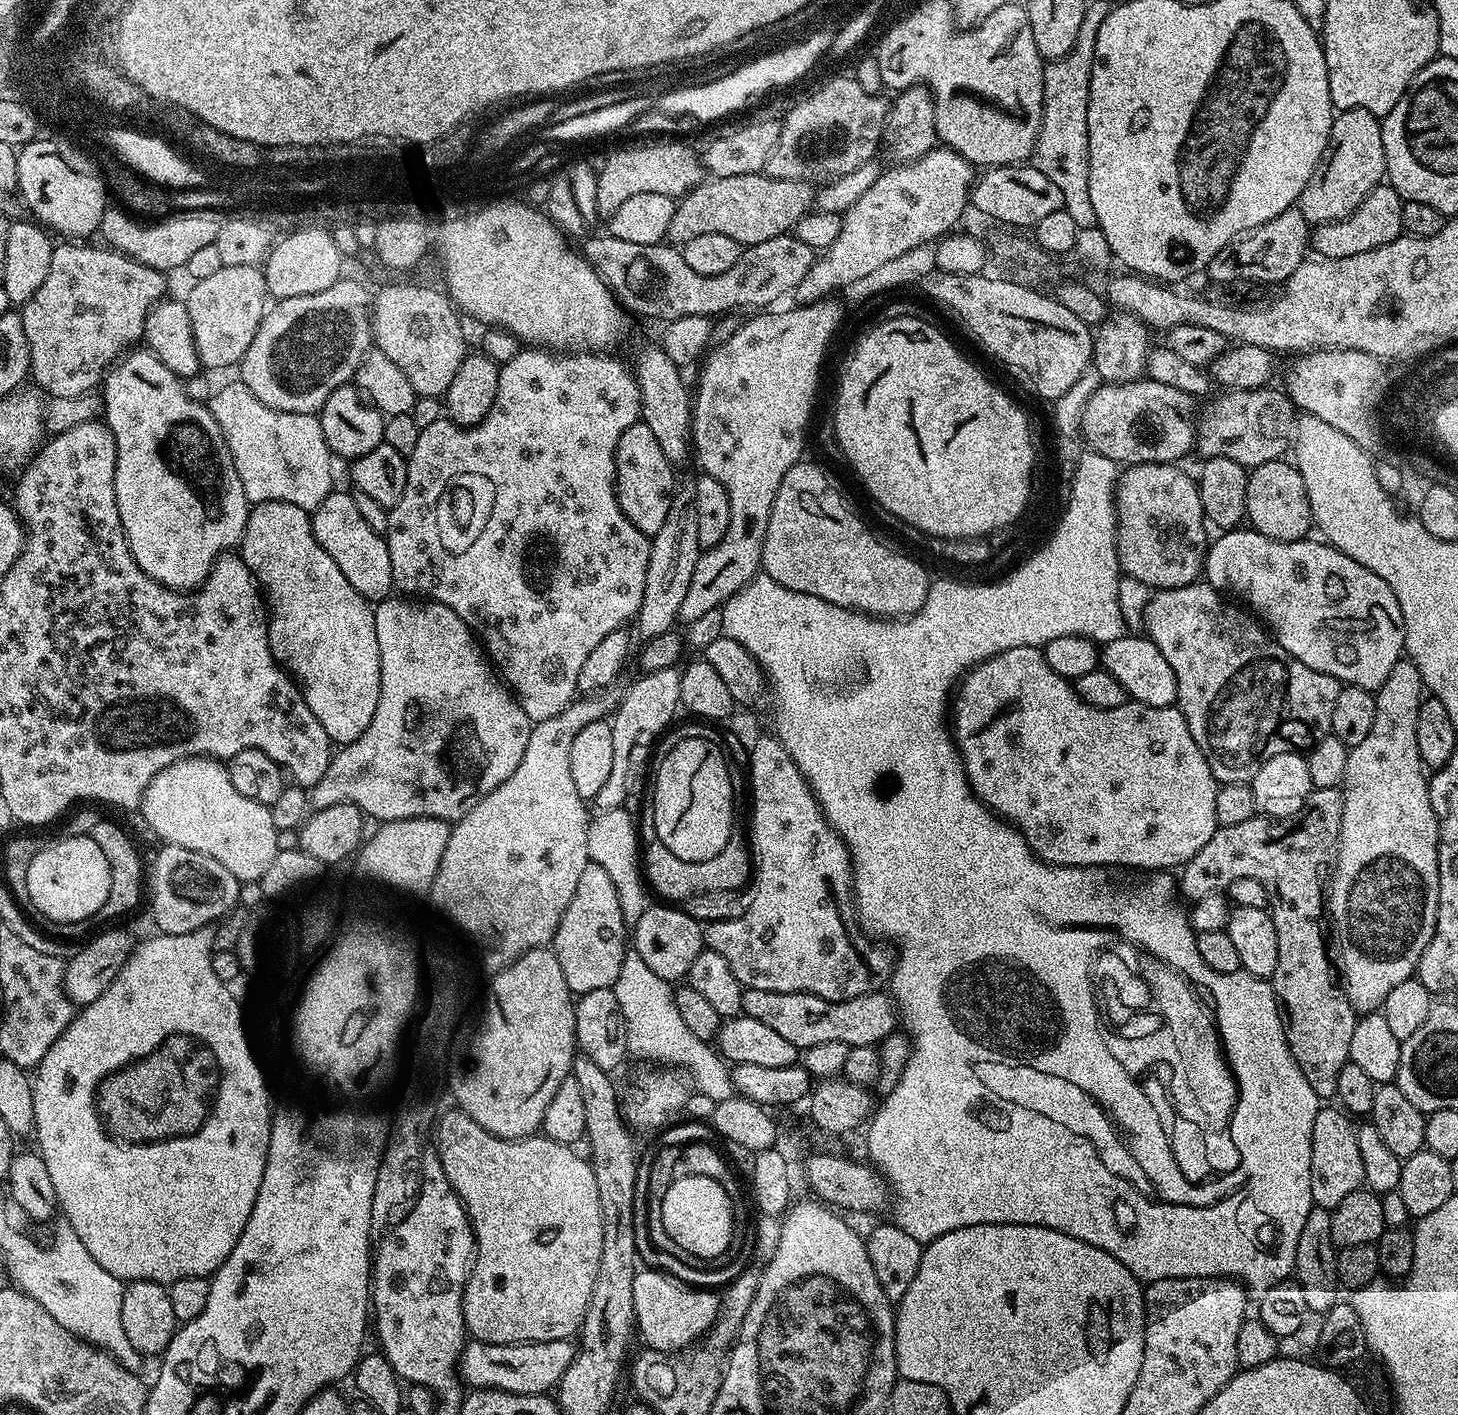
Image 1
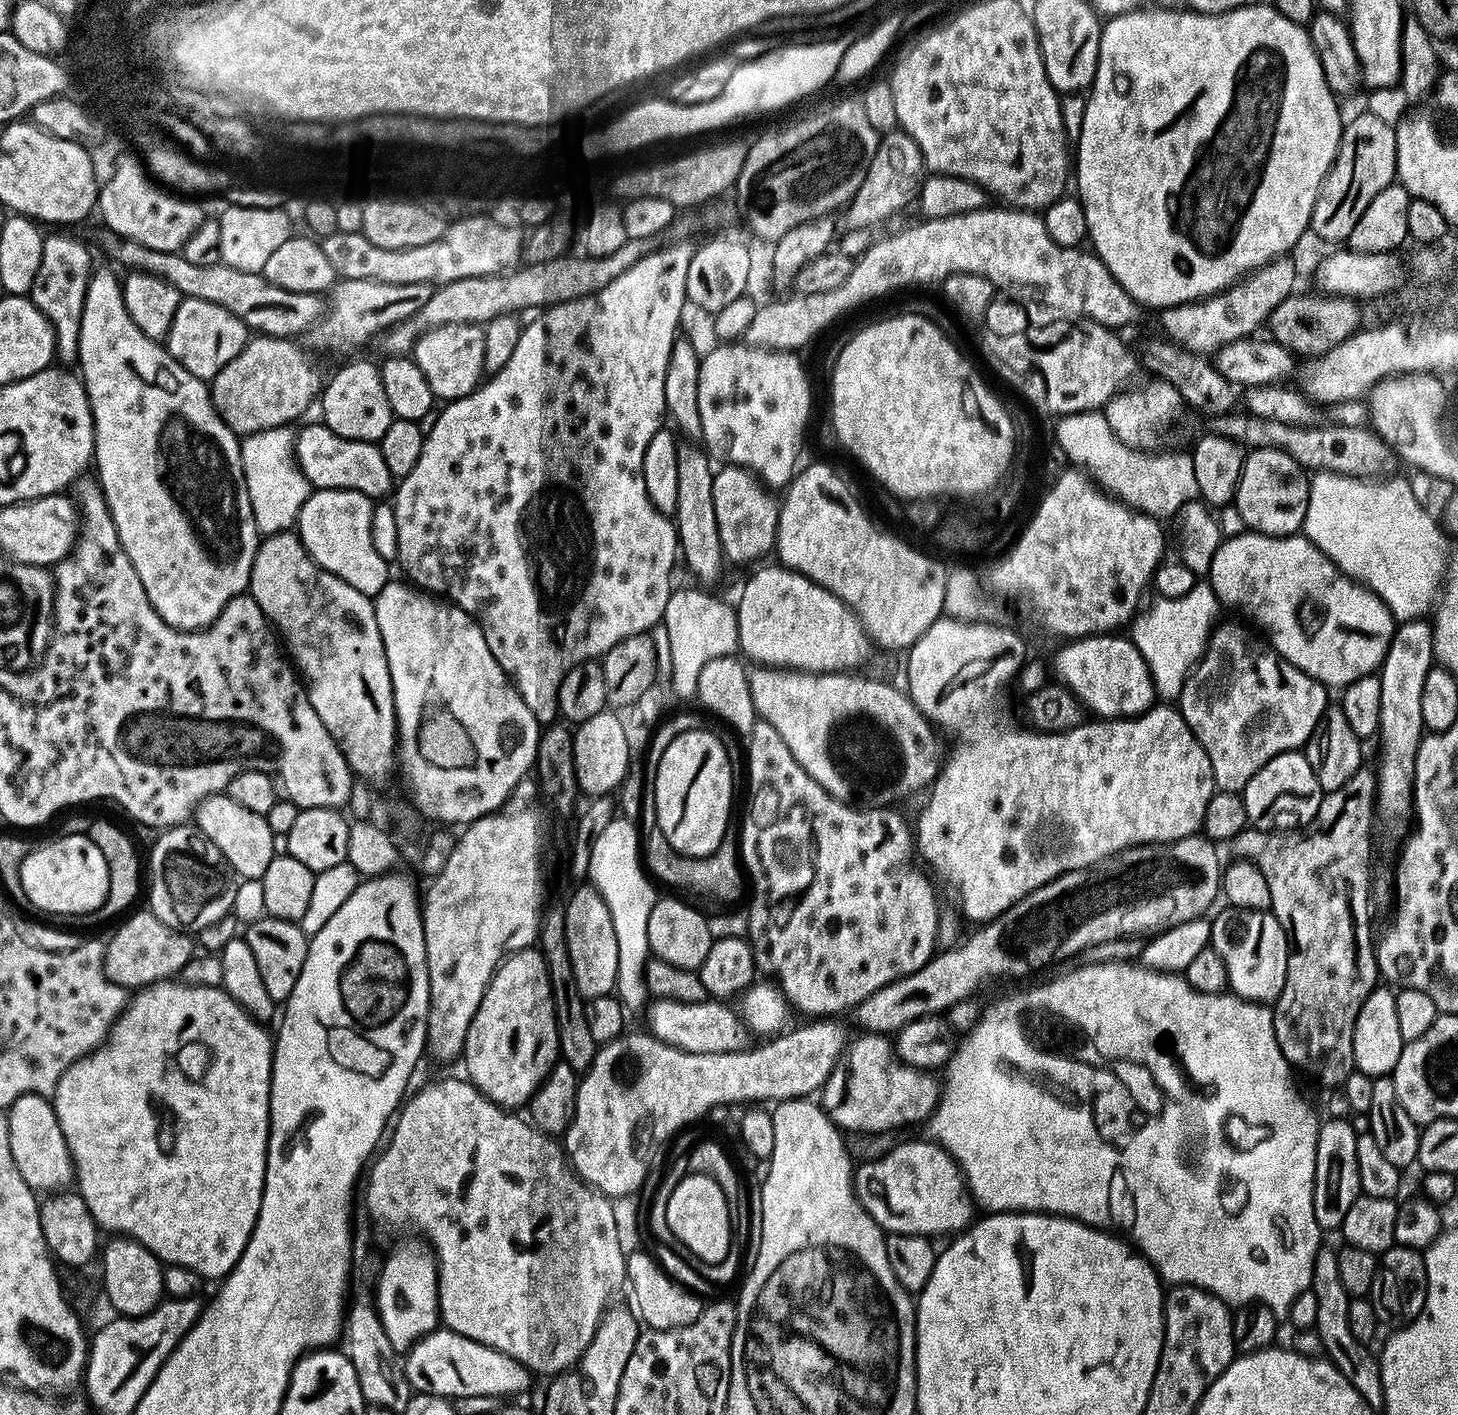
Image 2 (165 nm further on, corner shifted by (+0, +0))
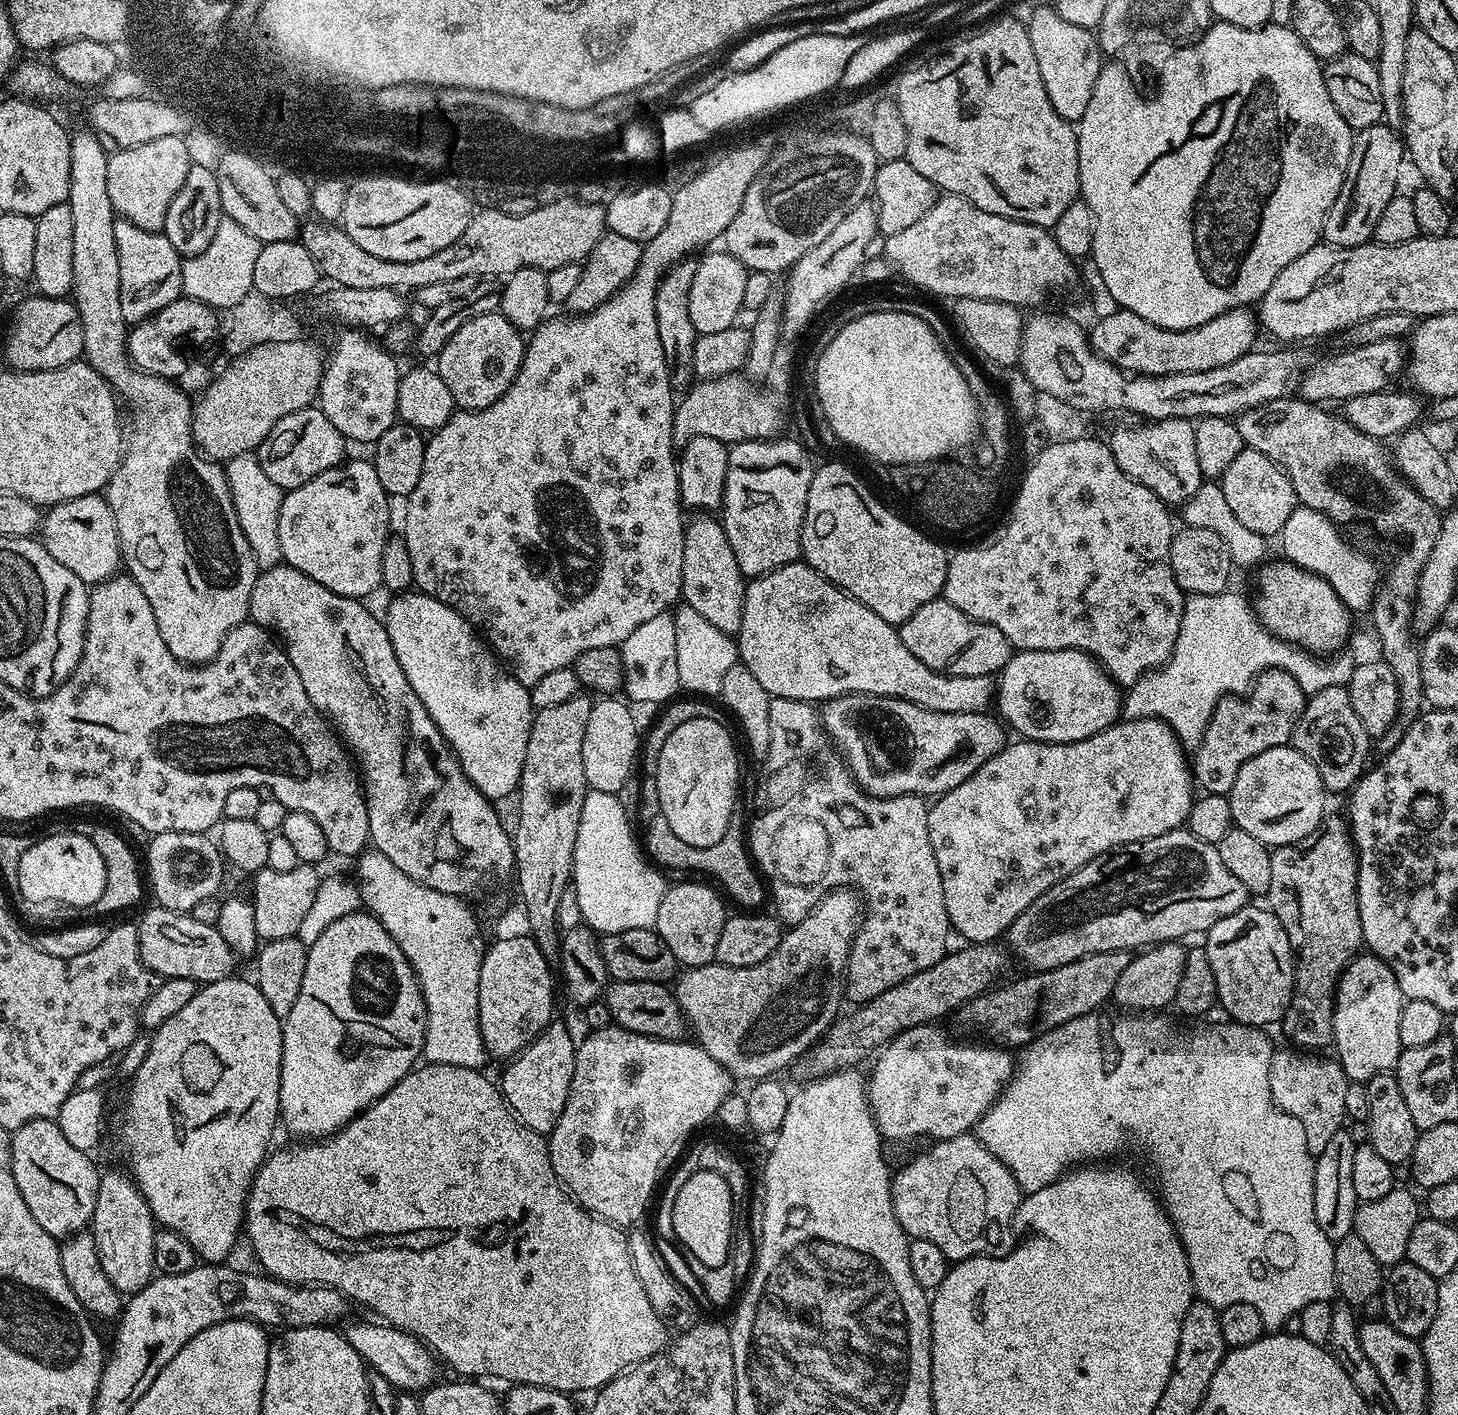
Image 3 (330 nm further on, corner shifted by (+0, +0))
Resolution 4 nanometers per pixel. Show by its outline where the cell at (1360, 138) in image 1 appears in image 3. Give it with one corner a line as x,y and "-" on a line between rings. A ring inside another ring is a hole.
1383,122
1359,129
1352,137
1350,162
1346,166
1346,178
1342,182
1342,190
1338,198
1334,198
1334,206
1330,206
1326,214
1323,239
1333,248
1353,248
1369,243
1376,235
1378,218
1382,218
1382,210
1386,210
1386,206
1398,194
1396,183
1400,180
1400,167
1403,164
1406,164
1405,144
1397,129
1390,128

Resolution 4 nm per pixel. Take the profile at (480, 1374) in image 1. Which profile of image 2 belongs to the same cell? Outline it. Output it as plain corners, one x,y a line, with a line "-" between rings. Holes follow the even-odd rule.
443,1326
437,1327
435,1332
427,1332
417,1344
412,1345
402,1363
408,1385
416,1392
449,1398
516,1396
519,1392
526,1391
534,1380
533,1373
514,1358

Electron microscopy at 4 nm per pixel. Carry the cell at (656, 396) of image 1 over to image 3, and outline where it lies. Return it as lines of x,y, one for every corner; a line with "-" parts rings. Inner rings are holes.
696,514
684,525
684,549
682,550
683,603
693,607
707,622
727,634
740,631
746,578
730,550
723,523
712,514

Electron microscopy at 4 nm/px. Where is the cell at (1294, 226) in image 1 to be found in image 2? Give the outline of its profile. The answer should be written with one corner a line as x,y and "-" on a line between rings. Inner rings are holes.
1292,258
1271,260
1254,272
1236,281
1225,292
1206,300
1197,300
1191,304
1179,304
1171,310
1159,313
1160,328
1165,337
1180,344
1186,350
1201,354
1215,354
1222,346
1235,340
1247,340
1260,327
1267,325
1271,312
1294,292
1296,284
1296,264

